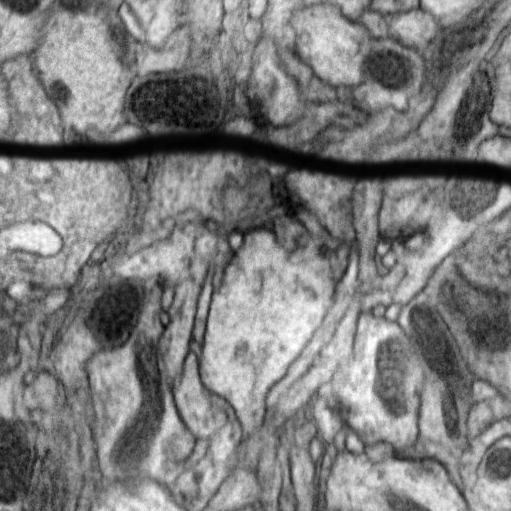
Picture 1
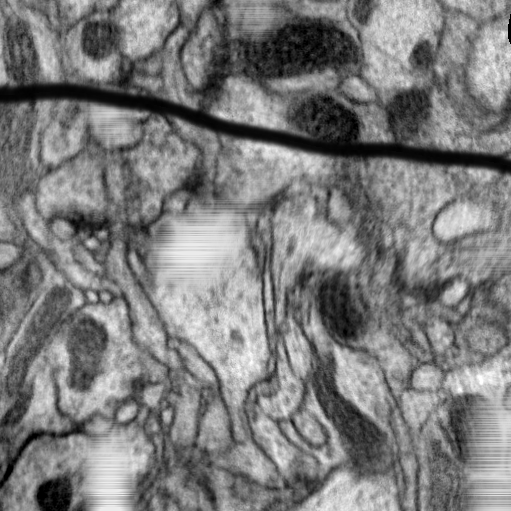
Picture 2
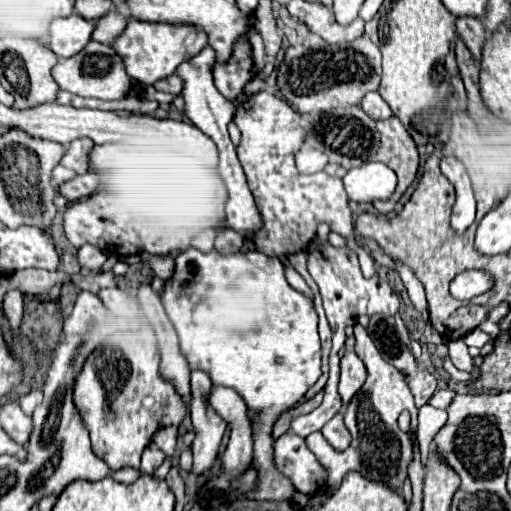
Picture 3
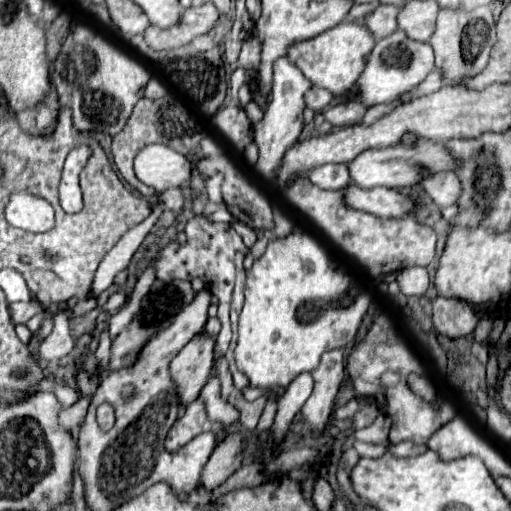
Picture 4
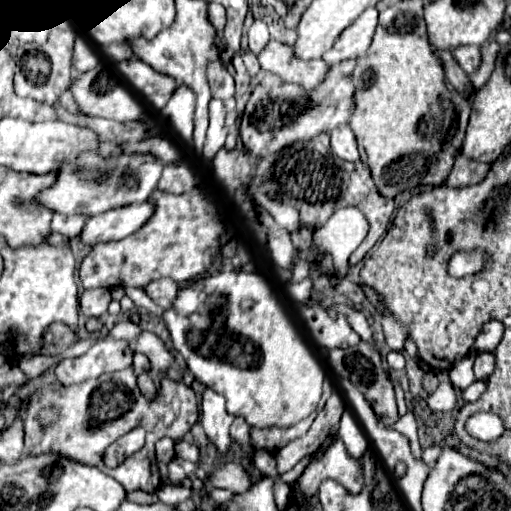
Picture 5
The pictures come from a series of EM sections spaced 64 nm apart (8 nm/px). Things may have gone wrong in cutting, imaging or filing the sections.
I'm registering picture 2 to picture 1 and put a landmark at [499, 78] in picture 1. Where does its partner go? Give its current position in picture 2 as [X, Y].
[3, 41]

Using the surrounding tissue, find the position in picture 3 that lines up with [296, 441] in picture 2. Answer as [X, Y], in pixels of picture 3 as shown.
[321, 451]

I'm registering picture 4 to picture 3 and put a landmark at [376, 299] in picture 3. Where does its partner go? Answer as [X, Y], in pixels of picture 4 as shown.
[171, 263]

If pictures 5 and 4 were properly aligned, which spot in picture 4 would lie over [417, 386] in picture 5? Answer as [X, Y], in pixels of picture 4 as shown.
[94, 327]

